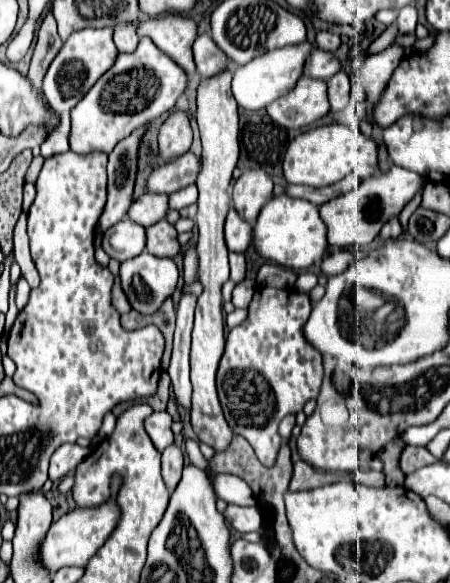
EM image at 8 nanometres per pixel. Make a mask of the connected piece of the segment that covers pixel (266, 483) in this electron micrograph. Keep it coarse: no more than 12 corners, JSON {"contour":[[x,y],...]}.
{"contour":[[246,439],[210,461],[214,473],[240,475],[274,507],[274,535],[290,537],[284,493],[292,453],[284,445],[274,467],[264,467]]}

